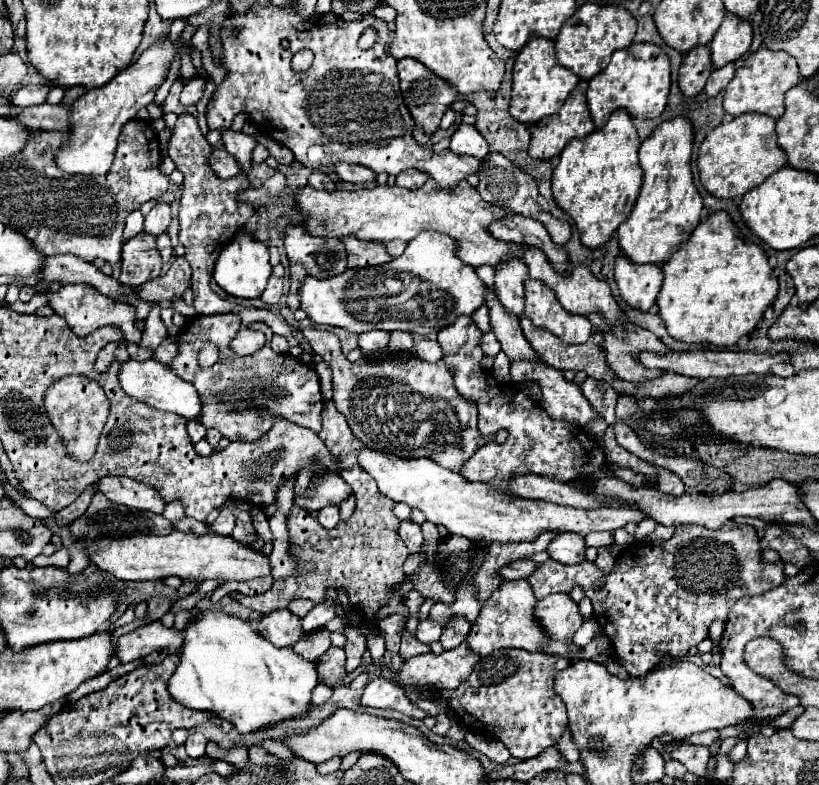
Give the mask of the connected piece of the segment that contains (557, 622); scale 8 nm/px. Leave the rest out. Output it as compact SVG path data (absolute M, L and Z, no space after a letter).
M552 593L536 603L536 617L540 617L548 633L552 633L552 645L548 645L548 653L576 659L580 648L572 645L572 637L584 623L578 603L572 601L568 593Z

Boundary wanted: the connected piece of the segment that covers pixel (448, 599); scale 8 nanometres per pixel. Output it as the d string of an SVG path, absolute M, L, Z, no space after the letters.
M424 521L424 523L422 523L422 533L424 533L424 541L426 541L426 543L424 543L424 549L422 549L420 567L418 567L418 571L414 573L412 583L414 583L414 587L416 587L426 599L440 601L440 603L446 603L446 605L454 605L456 595L444 585L444 581L442 581L442 571L434 567L434 553L436 553L438 541L440 541L438 529L436 529L434 523Z

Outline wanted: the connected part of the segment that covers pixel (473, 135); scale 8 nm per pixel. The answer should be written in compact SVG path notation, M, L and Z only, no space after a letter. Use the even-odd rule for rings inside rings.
M462 123L450 139L450 151L456 155L472 155L476 159L486 159L488 143L472 125Z

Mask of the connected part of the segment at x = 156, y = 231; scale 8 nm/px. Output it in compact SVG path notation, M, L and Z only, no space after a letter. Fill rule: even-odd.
M156 203L156 207L148 213L146 221L144 221L144 231L152 233L154 237L158 237L160 233L164 233L170 225L170 203Z

